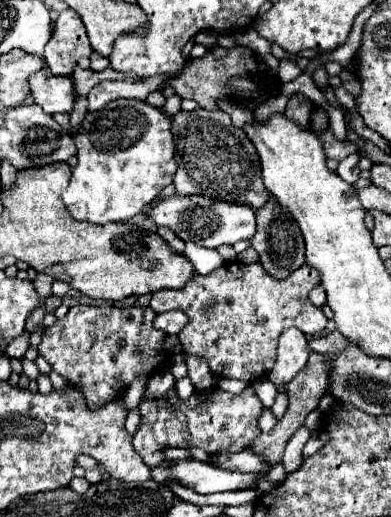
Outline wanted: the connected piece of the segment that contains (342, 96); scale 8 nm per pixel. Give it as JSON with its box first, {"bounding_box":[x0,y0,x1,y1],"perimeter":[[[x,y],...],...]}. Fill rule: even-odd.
{"bounding_box":[335,87,357,111],"perimeter":[[[337,87],[337,89],[335,89],[335,97],[337,97],[337,101],[339,101],[343,107],[353,109],[353,111],[357,109],[357,107],[355,107],[355,97],[353,97],[353,95],[349,95],[343,87]]]}

